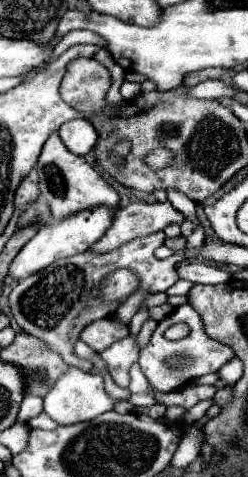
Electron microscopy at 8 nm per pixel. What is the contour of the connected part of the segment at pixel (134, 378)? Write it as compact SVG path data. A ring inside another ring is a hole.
M137 362L131 366L129 392L133 392L133 394L151 394L151 392L153 392L151 386L149 386L149 382L147 382L147 378L145 378L145 374L141 372L141 368L139 368Z

